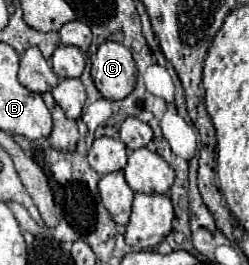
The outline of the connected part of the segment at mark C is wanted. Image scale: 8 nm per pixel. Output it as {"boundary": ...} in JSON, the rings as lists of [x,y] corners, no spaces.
{"boundary":[[[104,42],[92,56],[92,80],[106,100],[122,100],[136,86],[132,52],[118,42]]]}

